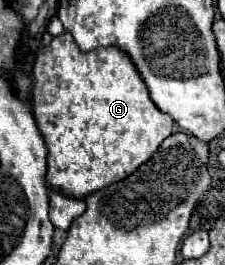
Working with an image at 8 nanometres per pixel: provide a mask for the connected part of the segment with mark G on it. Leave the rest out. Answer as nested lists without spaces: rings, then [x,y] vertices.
[[[65,31],[37,55],[33,79],[35,119],[49,149],[45,181],[67,197],[85,199],[125,179],[173,133],[173,119],[151,103],[135,65],[115,47],[81,55],[71,33]]]

